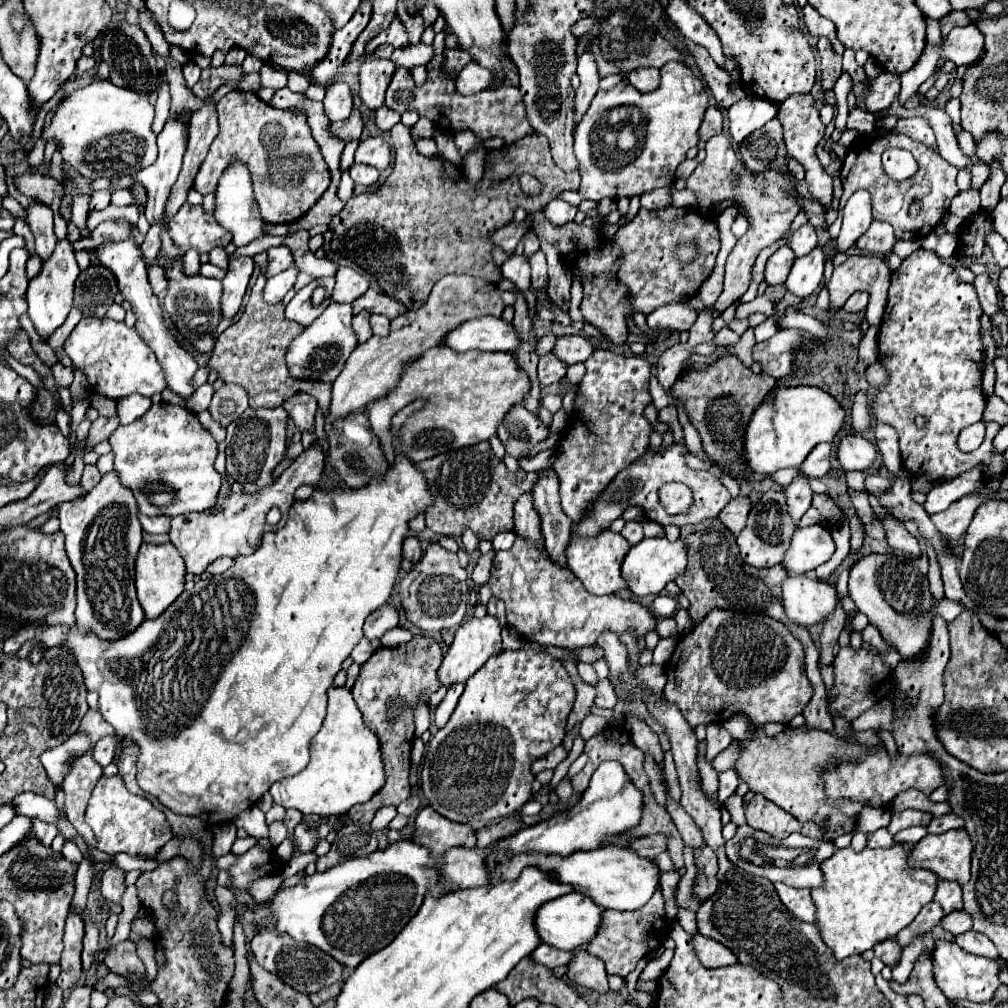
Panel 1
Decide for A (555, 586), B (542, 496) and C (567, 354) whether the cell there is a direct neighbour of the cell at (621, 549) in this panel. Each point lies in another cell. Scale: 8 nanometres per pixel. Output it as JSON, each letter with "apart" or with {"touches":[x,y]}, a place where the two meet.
{"A":{"touches":[584,587]},"B":{"touches":[566,549]},"C":"apart"}

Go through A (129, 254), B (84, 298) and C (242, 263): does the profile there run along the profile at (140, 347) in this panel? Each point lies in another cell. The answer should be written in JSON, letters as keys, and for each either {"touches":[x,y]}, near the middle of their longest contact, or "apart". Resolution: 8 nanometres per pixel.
{"A":{"touches":[153,353]},"B":{"touches":[98,318]},"C":"apart"}

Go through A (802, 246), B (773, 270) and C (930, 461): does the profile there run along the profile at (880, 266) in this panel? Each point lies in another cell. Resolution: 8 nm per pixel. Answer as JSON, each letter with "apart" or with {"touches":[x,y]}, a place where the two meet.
{"A":"apart","B":"apart","C":{"touches":[886,297]}}

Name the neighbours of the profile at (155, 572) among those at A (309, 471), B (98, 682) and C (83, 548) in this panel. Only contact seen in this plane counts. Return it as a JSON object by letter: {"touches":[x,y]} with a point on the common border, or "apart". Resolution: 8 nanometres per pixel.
{"A":{"touches":[179,555]},"B":{"touches":[167,606]},"C":{"touches":[134,582]}}

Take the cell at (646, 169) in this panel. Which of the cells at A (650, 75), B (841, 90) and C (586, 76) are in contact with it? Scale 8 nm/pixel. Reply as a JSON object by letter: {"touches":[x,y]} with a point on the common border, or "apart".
{"A":{"touches":[648,91]},"B":"apart","C":{"touches":[587,109]}}

